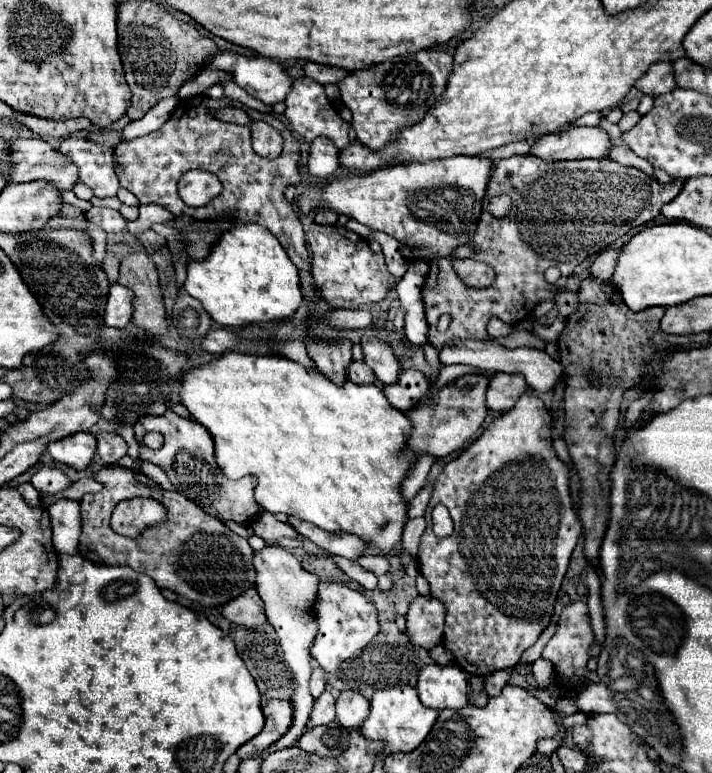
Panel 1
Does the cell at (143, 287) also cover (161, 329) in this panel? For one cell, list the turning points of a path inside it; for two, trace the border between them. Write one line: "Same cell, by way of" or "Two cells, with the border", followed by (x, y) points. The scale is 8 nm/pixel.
Same cell, by way of (152, 309)

